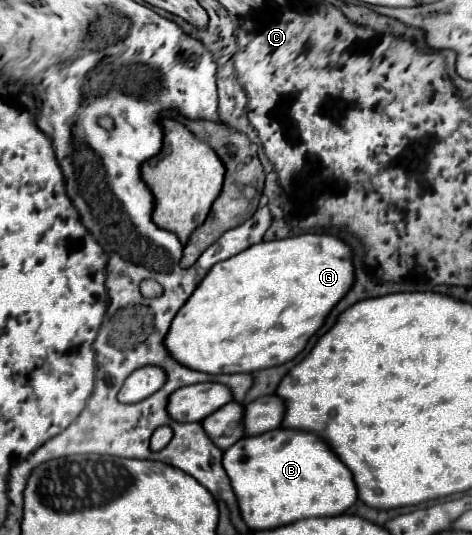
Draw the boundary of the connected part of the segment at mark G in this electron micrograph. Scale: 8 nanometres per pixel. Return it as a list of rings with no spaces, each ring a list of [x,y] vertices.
[[[300,234],[254,244],[210,268],[188,302],[174,316],[164,338],[164,348],[178,364],[206,374],[236,374],[238,368],[264,370],[290,362],[304,350],[310,336],[324,324],[324,318],[350,290],[352,282],[352,250],[332,234]]]

